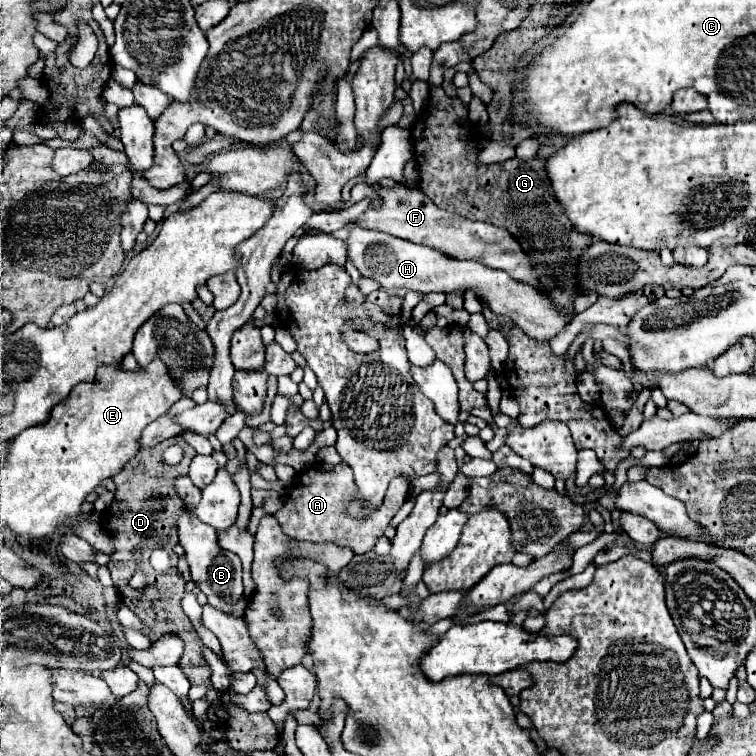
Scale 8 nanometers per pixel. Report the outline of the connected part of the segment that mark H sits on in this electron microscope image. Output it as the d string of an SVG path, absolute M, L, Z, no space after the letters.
M348 224L346 230L350 234L346 240L348 260L354 262L354 266L360 270L362 276L378 280L380 286L388 292L416 290L422 294L428 294L428 292L448 294L456 290L466 292L468 288L472 288L482 302L488 302L494 314L512 318L516 326L520 326L520 330L524 330L528 336L536 340L552 340L570 324L570 318L558 312L550 298L546 298L534 286L514 280L510 274L502 270L488 268L474 260L456 260L442 254L440 250L414 244L396 236L386 236L384 232L366 230L356 224Z

